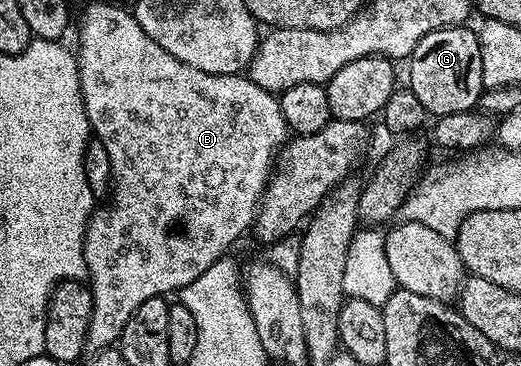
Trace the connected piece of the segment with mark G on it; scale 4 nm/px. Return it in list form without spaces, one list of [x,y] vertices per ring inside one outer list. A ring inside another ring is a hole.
[[[469,26],[431,30],[419,38],[419,46],[407,57],[407,87],[423,102],[426,113],[436,118],[474,111],[483,91],[483,58],[479,54],[477,33]]]

